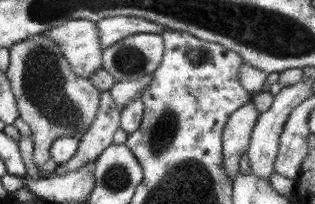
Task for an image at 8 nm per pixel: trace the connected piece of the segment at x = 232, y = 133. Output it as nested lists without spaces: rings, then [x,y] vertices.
[[[246,102],[228,116],[221,132],[222,167],[230,182],[238,173],[238,162],[246,153],[250,135],[258,118],[258,112],[251,102]]]

